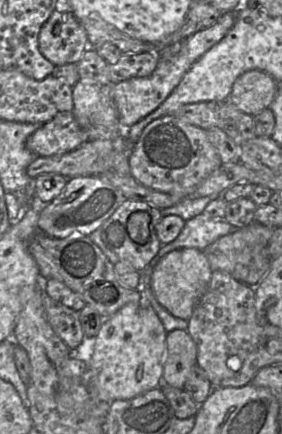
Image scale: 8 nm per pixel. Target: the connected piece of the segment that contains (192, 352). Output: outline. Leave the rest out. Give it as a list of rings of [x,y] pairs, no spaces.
[[[187,330],[167,333],[162,383],[183,389],[191,368],[197,363],[197,347]]]

